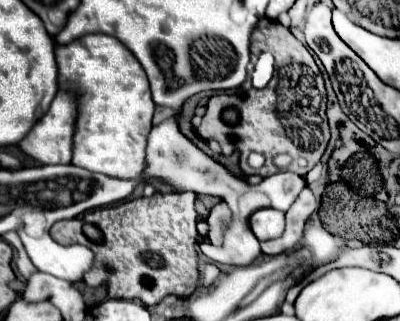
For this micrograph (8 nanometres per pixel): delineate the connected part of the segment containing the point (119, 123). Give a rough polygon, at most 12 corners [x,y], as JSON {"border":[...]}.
{"border":[[113,35],[55,45],[71,163],[139,177],[155,103]]}

